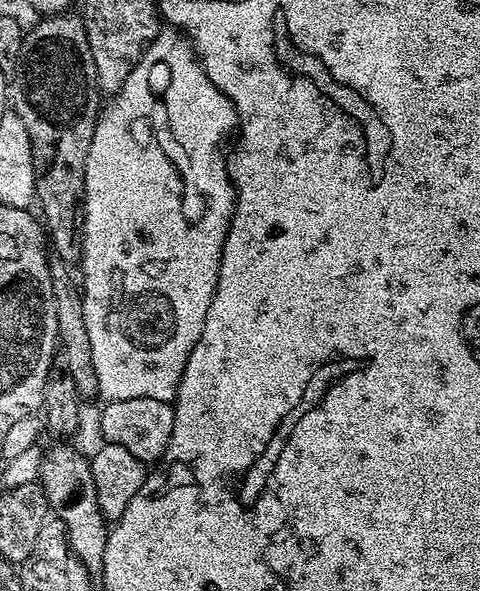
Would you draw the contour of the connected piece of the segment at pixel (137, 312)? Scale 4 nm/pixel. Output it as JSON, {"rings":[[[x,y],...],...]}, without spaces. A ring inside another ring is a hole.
{"rings":[[[163,30],[155,37],[155,41],[147,48],[147,52],[137,62],[137,66],[129,74],[129,78],[125,78],[125,86],[121,86],[121,90],[114,93],[111,105],[100,115],[99,121],[95,124],[95,133],[93,134],[93,142],[89,146],[89,154],[85,162],[85,186],[83,187],[83,199],[81,201],[81,235],[83,238],[83,259],[81,261],[81,269],[83,268],[83,280],[81,276],[81,291],[83,293],[83,305],[85,306],[85,330],[89,334],[89,342],[93,345],[93,370],[97,374],[97,382],[99,383],[98,395],[104,396],[104,401],[112,400],[141,400],[150,402],[150,400],[167,400],[174,401],[179,395],[179,383],[181,382],[181,374],[187,365],[189,354],[193,350],[193,346],[197,346],[197,342],[201,338],[201,330],[205,326],[205,318],[211,309],[213,302],[213,294],[219,285],[219,267],[221,266],[221,258],[223,257],[223,247],[225,246],[225,238],[227,231],[231,225],[231,215],[235,213],[235,185],[229,175],[229,144],[227,148],[227,139],[234,137],[237,132],[239,116],[235,112],[233,102],[227,96],[227,93],[219,89],[219,85],[211,81],[210,76],[203,73],[203,67],[199,65],[196,53],[193,51],[190,43],[178,31]]]}

